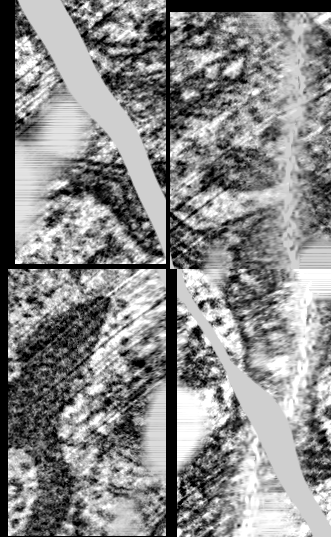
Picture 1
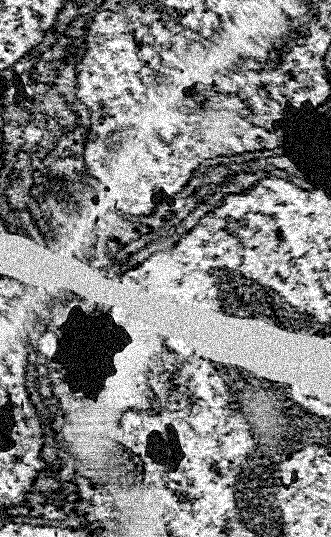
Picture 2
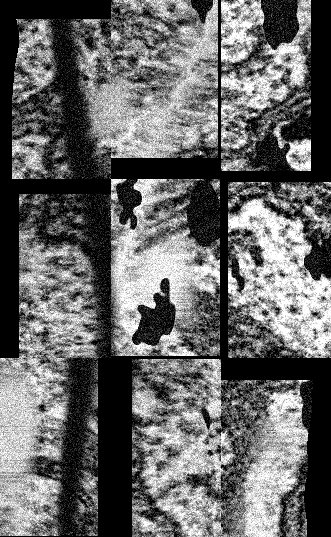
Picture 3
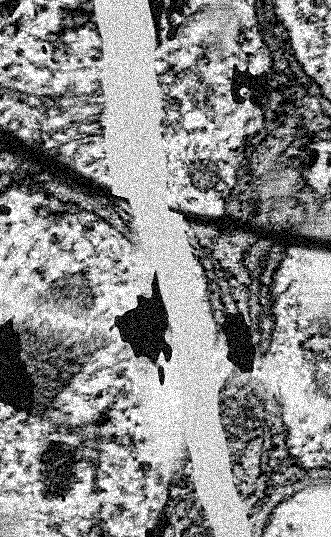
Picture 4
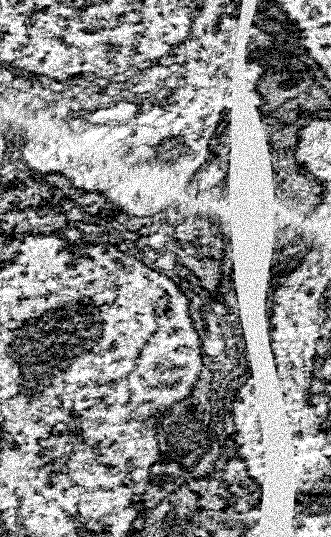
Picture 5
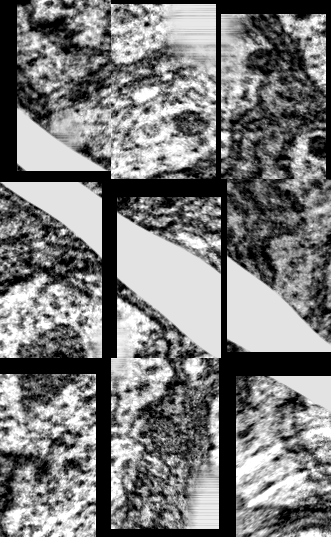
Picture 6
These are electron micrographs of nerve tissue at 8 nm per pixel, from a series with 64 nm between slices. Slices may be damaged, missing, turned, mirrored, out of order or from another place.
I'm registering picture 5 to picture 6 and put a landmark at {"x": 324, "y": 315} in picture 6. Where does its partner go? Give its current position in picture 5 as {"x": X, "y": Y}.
{"x": 318, "y": 342}

